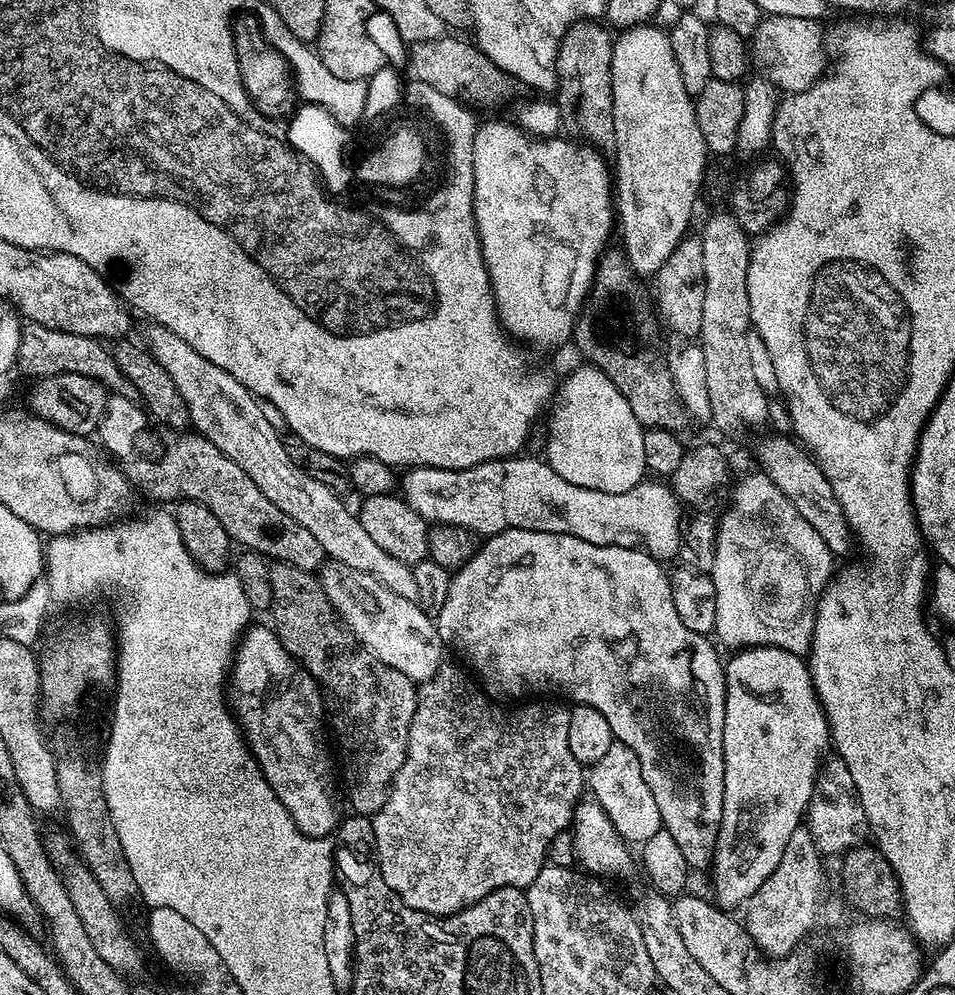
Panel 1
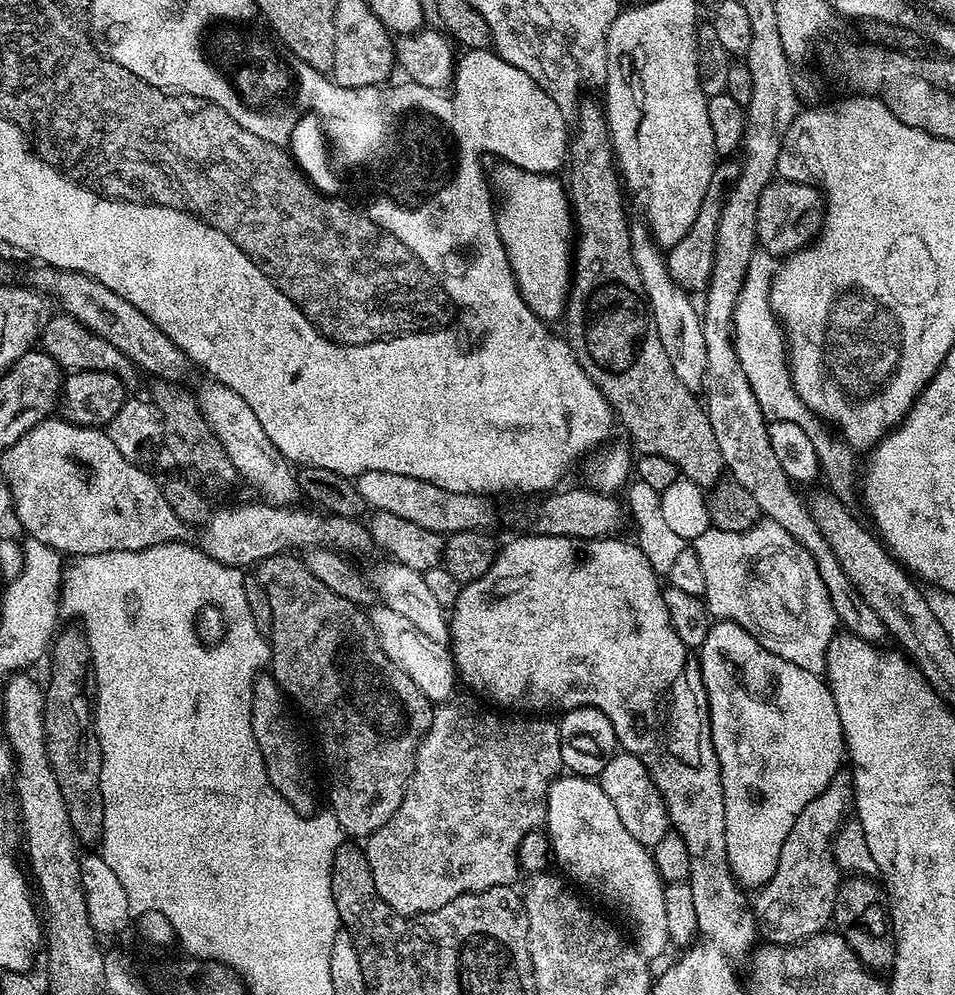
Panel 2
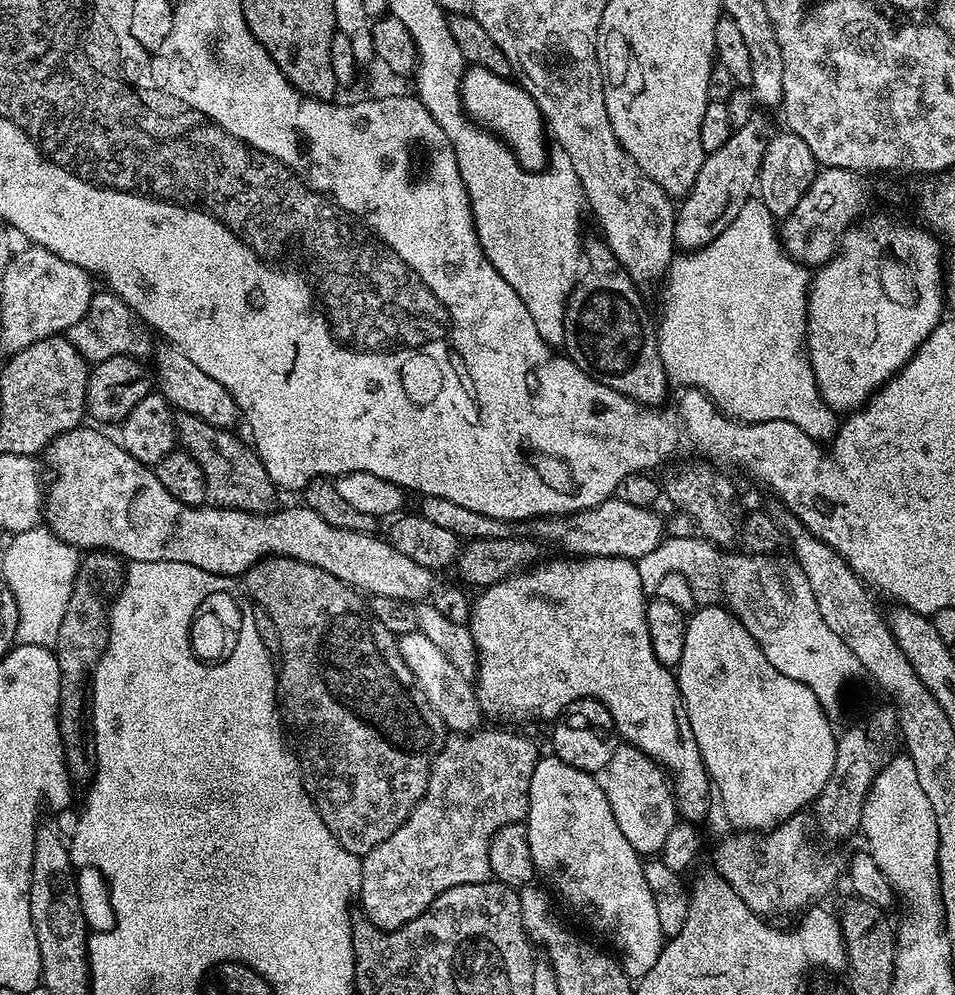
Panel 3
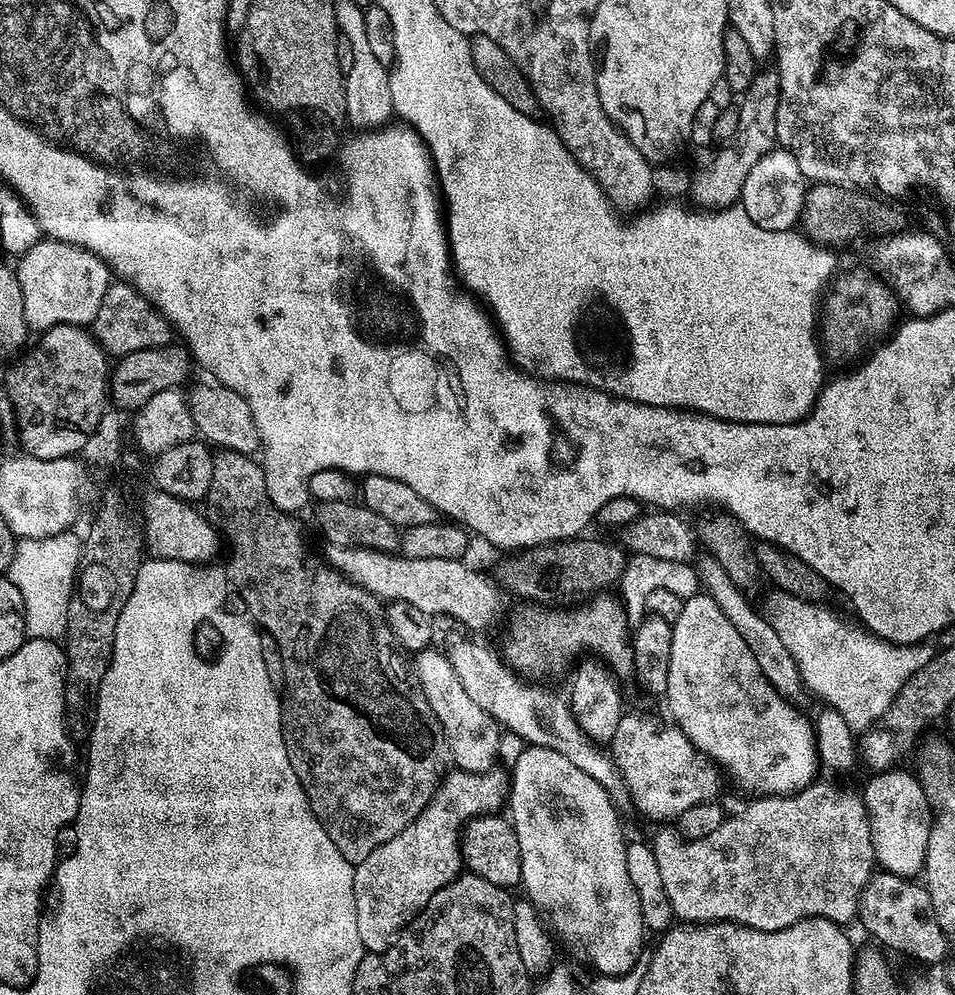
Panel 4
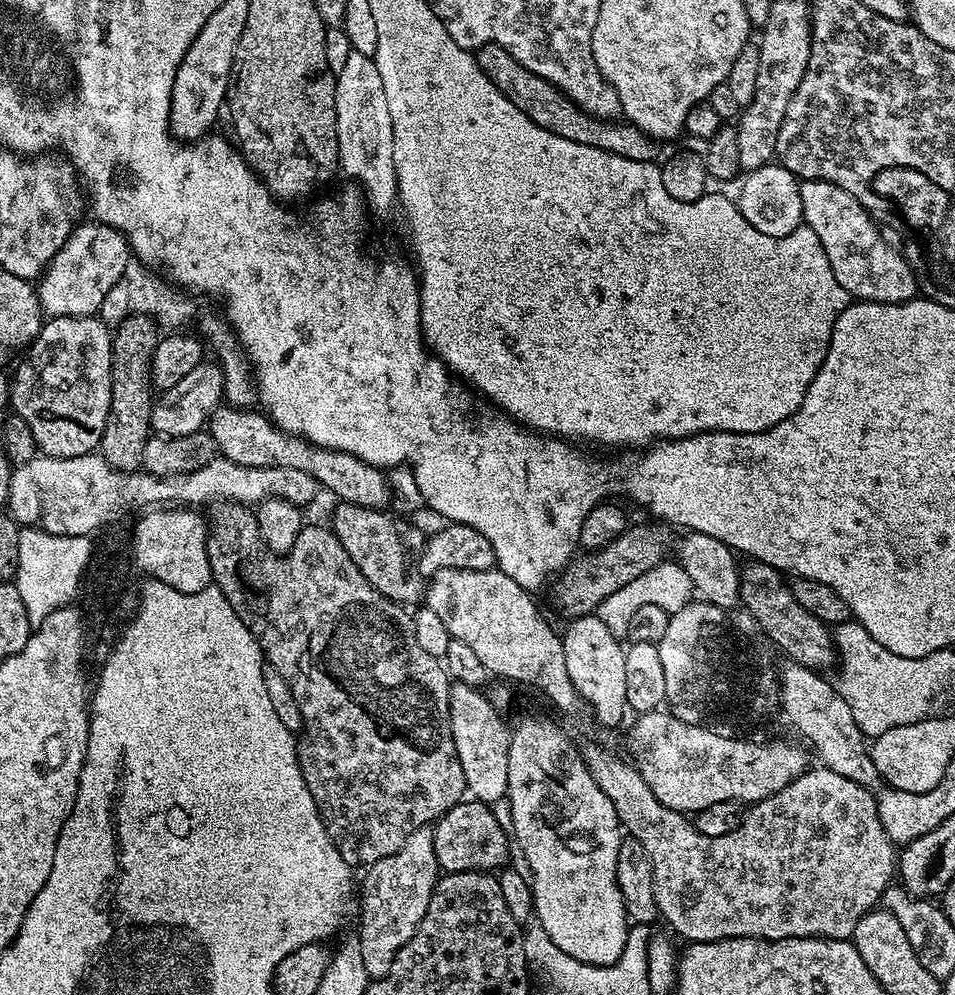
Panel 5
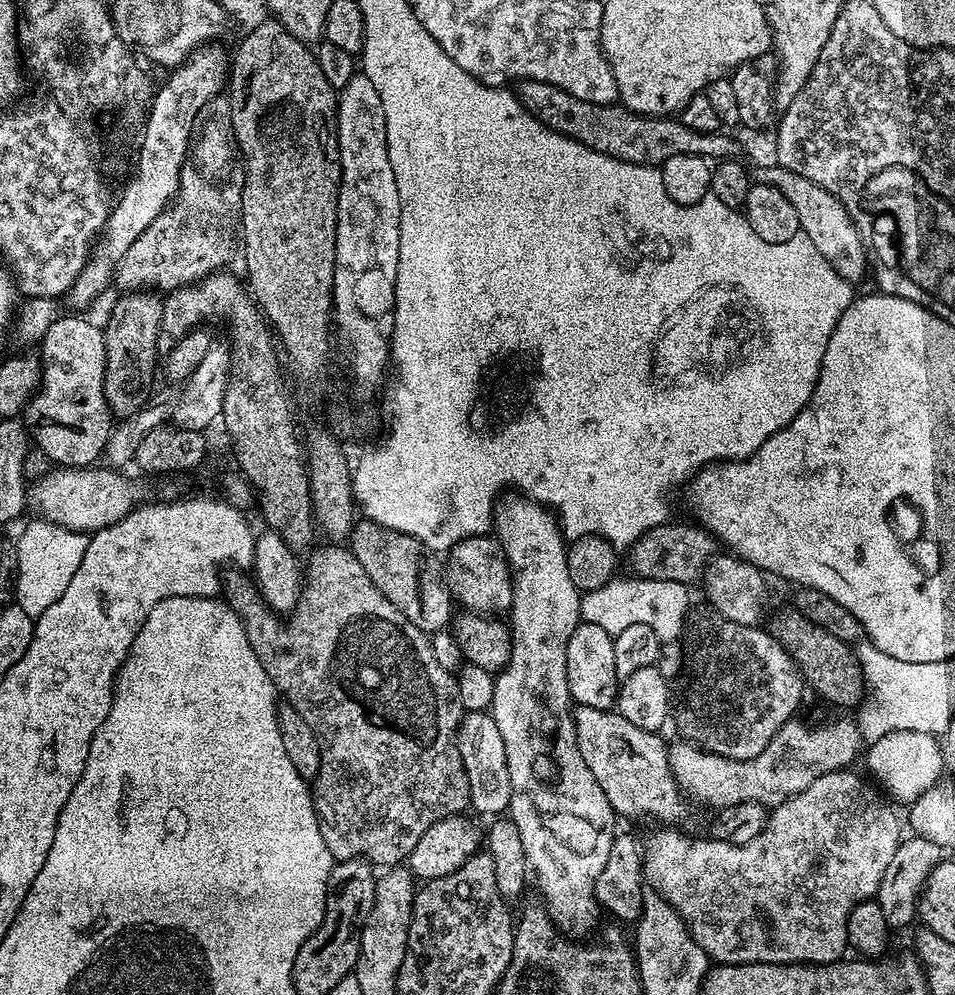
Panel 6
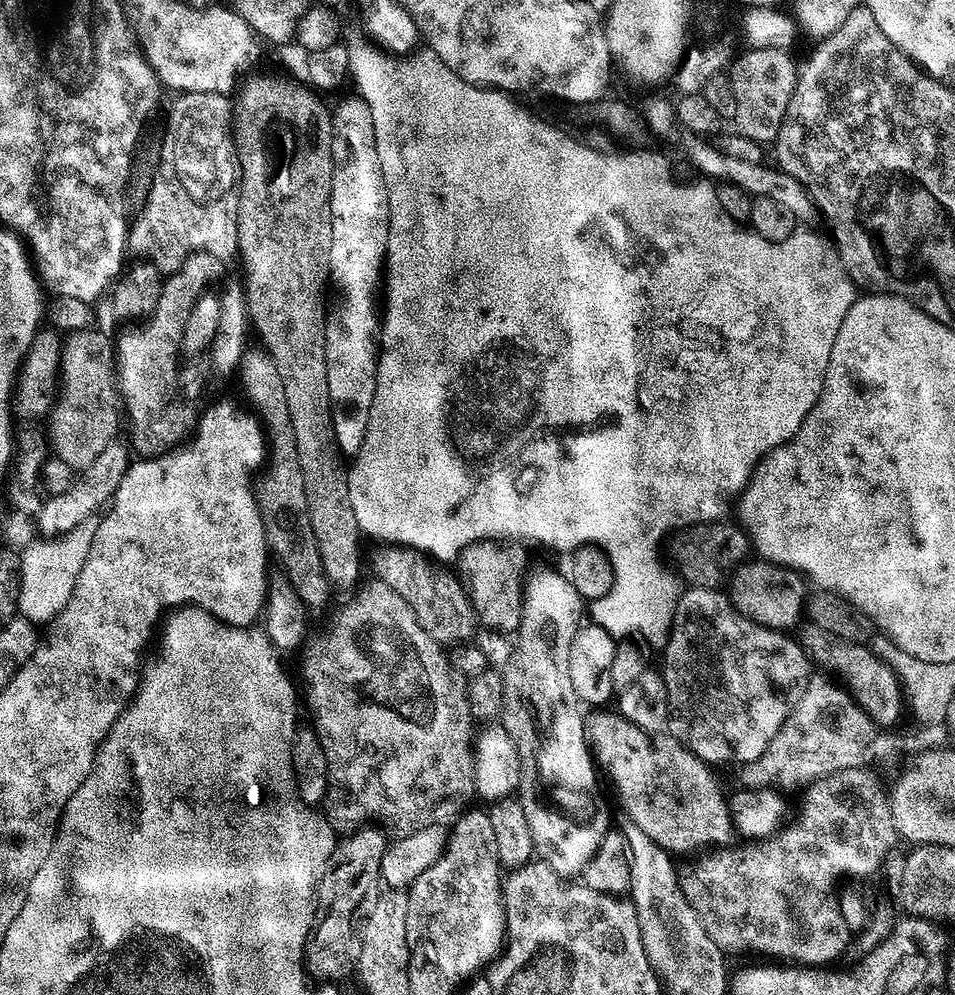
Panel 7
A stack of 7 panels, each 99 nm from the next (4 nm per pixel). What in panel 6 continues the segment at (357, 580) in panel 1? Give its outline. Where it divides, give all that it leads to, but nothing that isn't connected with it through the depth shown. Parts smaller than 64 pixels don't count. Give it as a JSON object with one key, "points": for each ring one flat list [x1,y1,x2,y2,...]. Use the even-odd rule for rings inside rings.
{"points":[[487,711,468,712,460,721,460,731,456,733,456,744,460,747,460,757,470,782,470,808,481,812,487,818,496,818,508,812,510,802,510,770,506,766,506,746,502,746,502,734]]}

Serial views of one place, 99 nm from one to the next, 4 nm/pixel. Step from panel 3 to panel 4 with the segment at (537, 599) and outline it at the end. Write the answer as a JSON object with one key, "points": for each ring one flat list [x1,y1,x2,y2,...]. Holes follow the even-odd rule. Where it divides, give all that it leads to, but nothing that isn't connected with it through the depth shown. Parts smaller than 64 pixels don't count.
{"points":[[597,594,579,606,528,606,525,620,513,624,509,641,502,647,508,667,529,681,544,682,548,675,562,675,572,656,588,652,584,654,595,654,617,677,631,677,634,667,628,616,623,603,608,595,612,594]]}

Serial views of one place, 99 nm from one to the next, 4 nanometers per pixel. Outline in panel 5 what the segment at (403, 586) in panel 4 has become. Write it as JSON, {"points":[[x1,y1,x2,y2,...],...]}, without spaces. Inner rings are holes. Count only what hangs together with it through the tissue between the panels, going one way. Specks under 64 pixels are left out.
{"points":[[499,568,486,570,454,570,437,572,426,584,426,607,442,618,446,630,457,645,465,644,488,674,504,682,517,680,533,684,552,699,553,704,568,716,586,712,584,699,574,690,570,674,566,674,564,641,536,610,533,595,514,578]]}

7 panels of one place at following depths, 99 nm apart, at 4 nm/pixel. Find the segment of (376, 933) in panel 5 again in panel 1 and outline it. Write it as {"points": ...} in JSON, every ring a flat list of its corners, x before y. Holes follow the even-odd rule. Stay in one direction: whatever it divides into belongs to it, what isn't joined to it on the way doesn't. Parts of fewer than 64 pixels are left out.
{"points":[[441,663,440,669,417,687,416,713,414,722,410,722,406,758,392,780,386,802,377,810,376,815,371,817,376,839,375,857,380,865,382,878,386,878,386,886,399,892,406,906,425,912,427,916,451,916,470,904,478,903,482,897,499,888,528,889,530,882,534,882,534,878,538,878,540,871,546,867,552,840,556,834,571,825,576,805,581,803,583,797,580,795,586,792,585,765,580,764,574,754,570,754,570,711,567,707,563,708,560,704,524,702,521,703,524,704,521,708,499,708,496,705,499,703,485,695,477,681,459,663,448,663]]}

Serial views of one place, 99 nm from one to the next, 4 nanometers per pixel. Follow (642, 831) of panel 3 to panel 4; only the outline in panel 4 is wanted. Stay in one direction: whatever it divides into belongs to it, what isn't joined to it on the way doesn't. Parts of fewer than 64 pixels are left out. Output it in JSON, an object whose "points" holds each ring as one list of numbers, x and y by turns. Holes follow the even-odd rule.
{"points":[[625,711,618,722,618,730,614,730,614,738,610,745,610,755,618,766,620,777,624,779,624,786,628,793,631,807,637,808,648,820,664,820,660,822,676,822,690,806,698,806,717,799,720,792,721,769,704,752,699,752,682,734,675,723,663,724,656,716,647,716,644,712]]}

